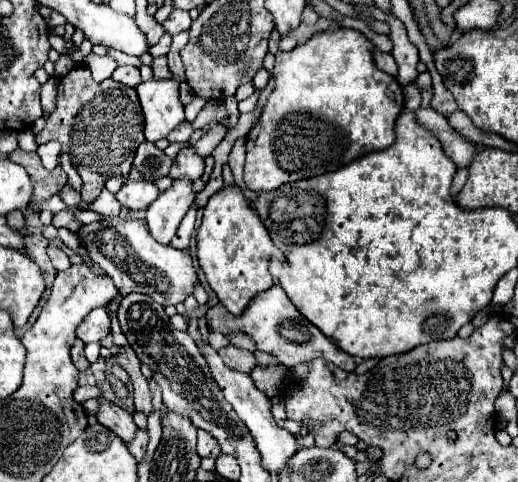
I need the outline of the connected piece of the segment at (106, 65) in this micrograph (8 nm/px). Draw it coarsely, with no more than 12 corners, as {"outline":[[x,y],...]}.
{"outline":[[89,55],[85,65],[95,81],[105,81],[117,63],[103,55]]}

